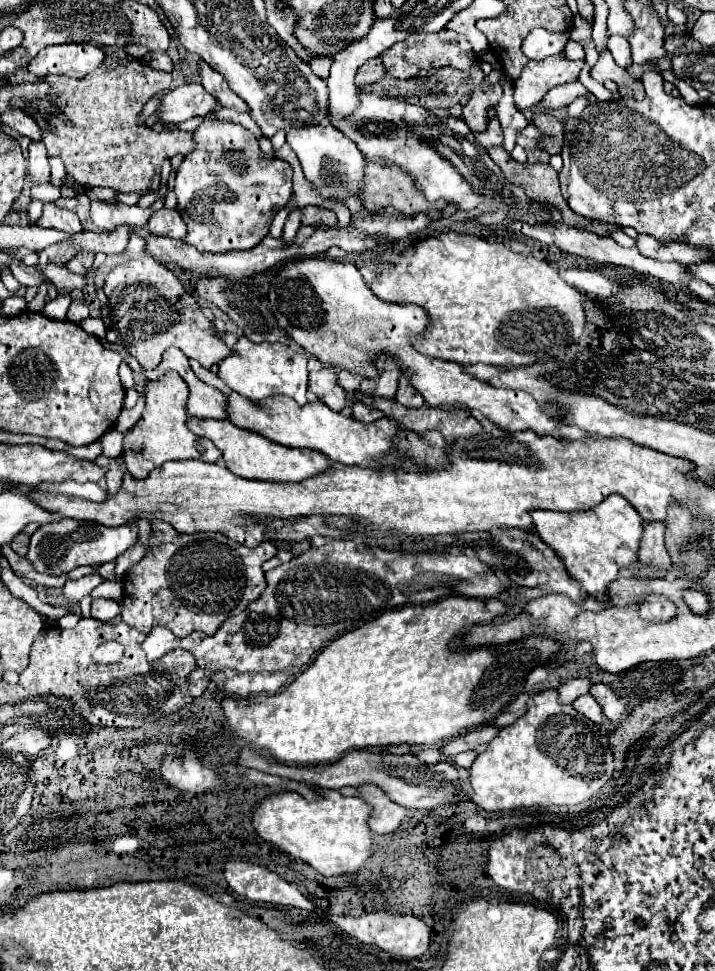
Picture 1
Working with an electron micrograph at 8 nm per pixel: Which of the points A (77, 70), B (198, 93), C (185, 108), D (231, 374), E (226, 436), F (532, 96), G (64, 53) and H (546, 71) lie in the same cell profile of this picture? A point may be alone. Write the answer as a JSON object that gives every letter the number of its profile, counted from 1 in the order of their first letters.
{"A":1,"B":2,"C":2,"D":3,"E":4,"F":5,"G":1,"H":5}

